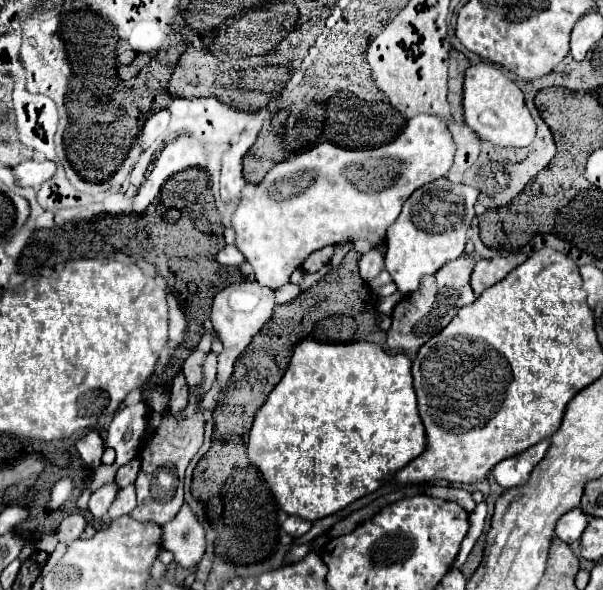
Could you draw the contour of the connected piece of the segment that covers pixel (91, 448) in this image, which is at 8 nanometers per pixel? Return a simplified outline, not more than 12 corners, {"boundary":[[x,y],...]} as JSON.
{"boundary":[[90,431],[76,443],[80,459],[98,467],[104,453],[102,437]]}

